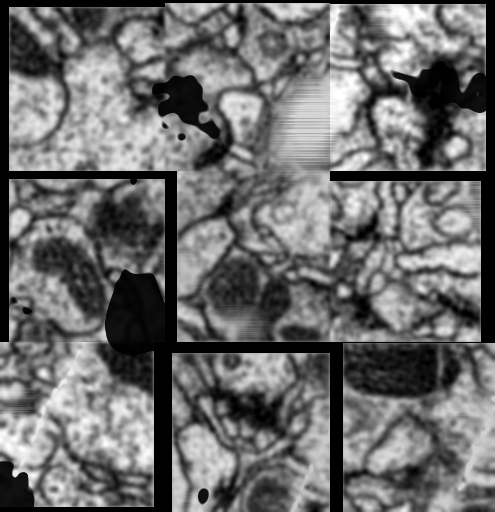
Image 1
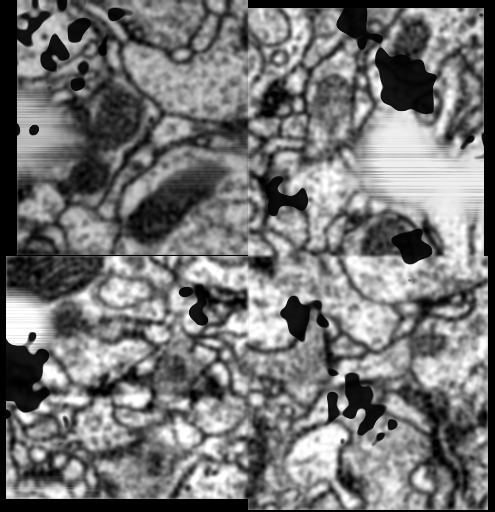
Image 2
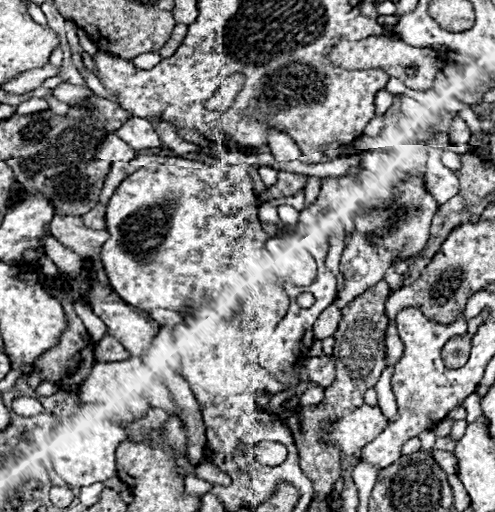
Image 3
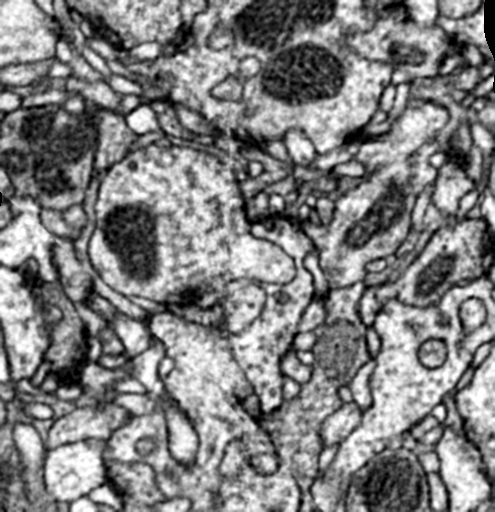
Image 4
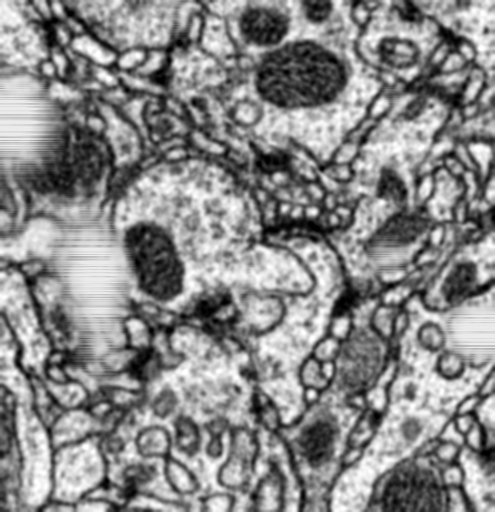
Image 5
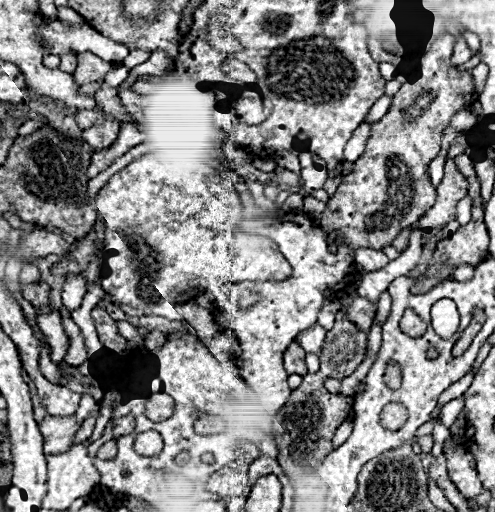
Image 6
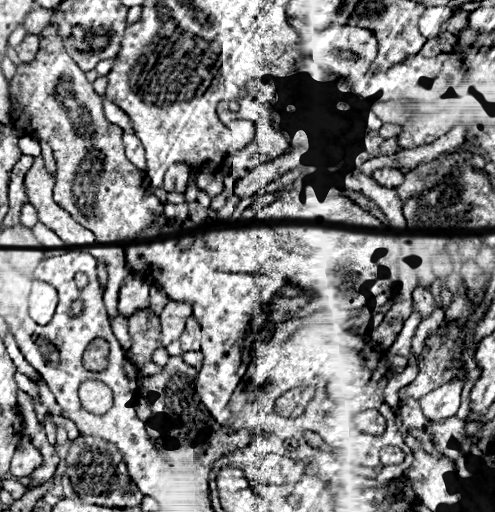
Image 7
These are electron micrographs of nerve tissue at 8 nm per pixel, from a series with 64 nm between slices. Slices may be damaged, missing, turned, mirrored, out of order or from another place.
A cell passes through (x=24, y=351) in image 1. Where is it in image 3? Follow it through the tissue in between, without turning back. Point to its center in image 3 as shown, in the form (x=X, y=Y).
(x=289, y=185)

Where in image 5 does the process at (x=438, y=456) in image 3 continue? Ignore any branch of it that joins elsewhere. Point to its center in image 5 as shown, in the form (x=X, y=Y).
(x=452, y=476)

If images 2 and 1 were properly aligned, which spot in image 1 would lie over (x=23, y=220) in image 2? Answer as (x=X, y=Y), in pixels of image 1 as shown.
(x=162, y=65)

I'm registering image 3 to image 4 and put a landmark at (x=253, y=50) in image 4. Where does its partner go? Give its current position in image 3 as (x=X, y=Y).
(x=244, y=61)

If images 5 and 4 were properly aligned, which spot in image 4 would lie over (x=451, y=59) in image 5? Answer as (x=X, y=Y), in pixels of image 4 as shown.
(x=456, y=57)

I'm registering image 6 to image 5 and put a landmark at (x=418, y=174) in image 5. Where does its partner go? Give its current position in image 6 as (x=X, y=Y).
(x=424, y=170)

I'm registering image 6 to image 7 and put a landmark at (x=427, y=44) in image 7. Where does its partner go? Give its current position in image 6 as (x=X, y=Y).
(x=61, y=4)

